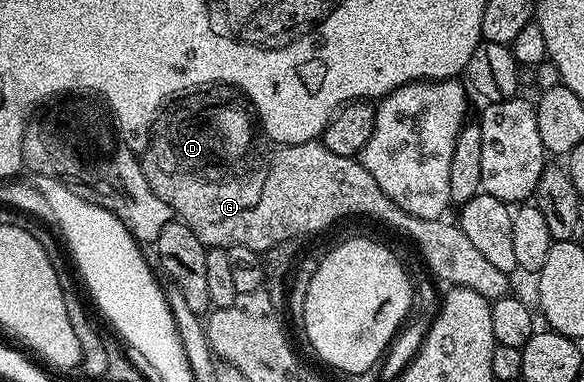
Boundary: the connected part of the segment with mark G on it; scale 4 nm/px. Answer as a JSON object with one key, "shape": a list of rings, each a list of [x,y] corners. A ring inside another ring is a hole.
{"shape":[[[321,141],[276,146],[267,153],[267,167],[275,167],[277,171],[265,171],[265,177],[255,177],[259,179],[257,185],[249,185],[249,177],[243,181],[241,175],[241,181],[231,181],[227,187],[207,185],[181,189],[175,181],[159,181],[159,163],[153,161],[153,153],[142,152],[141,162],[151,195],[161,197],[208,249],[244,247],[262,253],[279,243],[291,243],[298,235],[323,231],[346,215],[368,215],[387,227],[404,231],[419,246],[436,280],[444,279],[451,287],[473,289],[473,293],[481,293],[481,297],[489,301],[504,299],[512,290],[508,272],[491,264],[454,222],[446,223],[443,217],[419,219],[402,211],[381,193],[381,185],[369,177],[358,158],[329,153]],[[151,165],[157,169],[151,169]]]}

